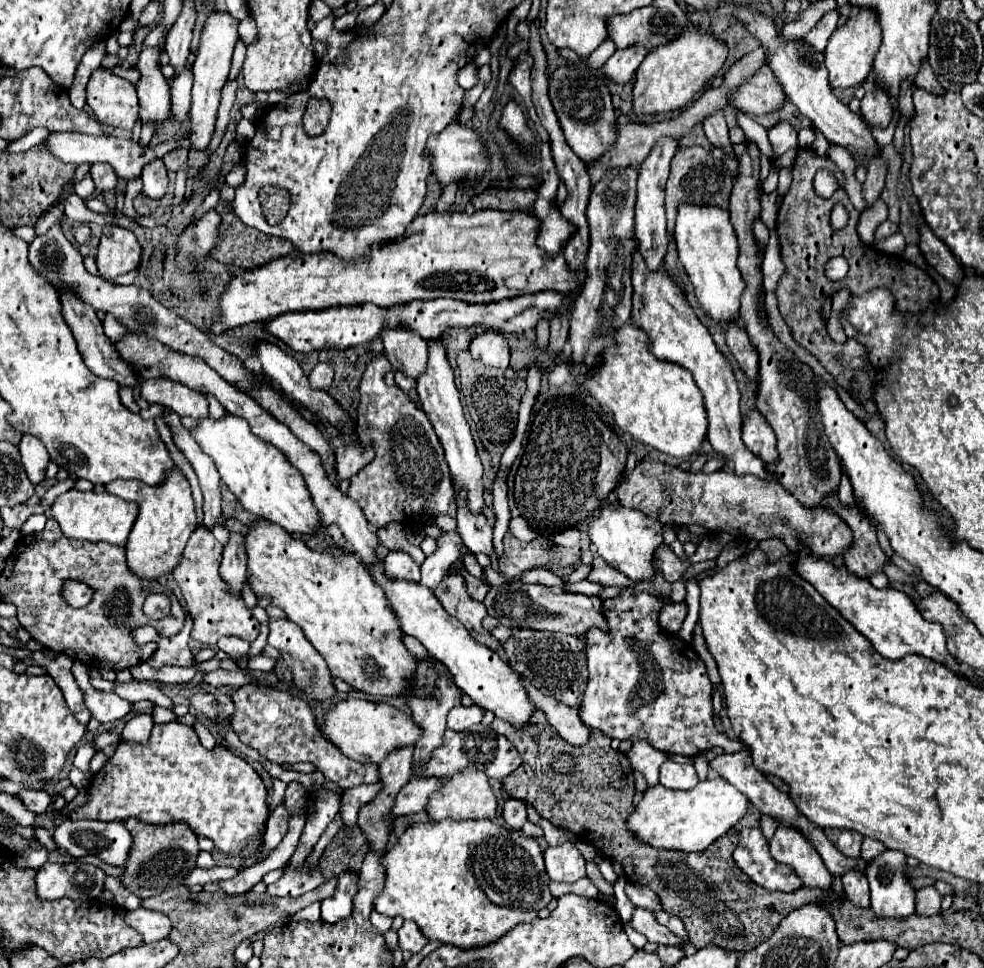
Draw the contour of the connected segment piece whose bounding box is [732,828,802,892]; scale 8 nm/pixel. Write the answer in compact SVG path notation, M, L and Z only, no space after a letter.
M742 828L740 842L732 854L736 866L748 874L748 878L766 888L778 892L794 892L802 888L802 880L780 862L774 862L768 850L768 840L760 828Z

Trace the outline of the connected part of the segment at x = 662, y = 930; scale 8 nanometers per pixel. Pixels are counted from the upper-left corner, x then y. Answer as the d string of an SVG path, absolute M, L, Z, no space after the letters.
M636 908L630 922L638 932L642 932L648 938L648 942L656 942L656 944L664 944L664 946L686 946L680 936L670 932L666 926L660 926L654 920L654 914L650 910Z

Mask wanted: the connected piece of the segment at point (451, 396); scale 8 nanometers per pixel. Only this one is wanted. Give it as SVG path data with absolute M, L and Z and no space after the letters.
M438 338L438 342L428 342L428 364L426 364L426 372L420 374L418 378L418 394L422 400L422 410L426 412L426 416L430 418L440 444L446 452L446 462L450 466L450 472L458 484L458 488L466 488L468 490L468 506L472 512L482 512L484 506L484 486L482 486L482 464L480 458L476 454L476 446L470 434L470 428L466 424L466 418L462 414L462 404L460 404L460 394L456 390L454 384L454 376L452 376L452 368L450 362L446 358L446 348L444 348L444 338Z

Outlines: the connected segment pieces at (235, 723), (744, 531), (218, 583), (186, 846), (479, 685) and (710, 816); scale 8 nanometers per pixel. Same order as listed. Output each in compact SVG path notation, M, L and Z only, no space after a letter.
M248 684L238 688L232 694L234 702L234 714L230 716L232 730L238 734L238 738L260 752L260 756L284 764L284 762L310 762L314 764L326 780L338 784L342 790L354 788L360 784L374 784L378 782L378 766L354 762L346 758L334 744L330 744L316 724L316 718L310 710L310 706L292 692L282 692L274 686L266 684Z
M642 458L616 488L618 500L626 508L638 508L650 518L668 526L700 524L712 530L738 532L744 538L782 538L790 552L808 548L814 556L836 558L842 562L842 552L852 542L850 528L830 510L802 506L776 480L760 480L750 474L738 476L728 470L712 474L686 474L658 460Z
M196 528L186 544L186 550L182 552L182 562L178 562L172 570L174 580L182 590L186 610L194 618L192 638L206 646L216 646L222 636L238 636L246 642L254 642L260 634L260 622L246 608L240 594L230 594L230 590L226 590L226 582L222 582L218 574L220 558L222 544L206 528Z
M128 818L126 828L134 836L134 846L130 850L130 860L120 880L138 898L150 898L160 894L162 890L182 884L182 880L196 866L196 856L200 850L198 840L196 840L196 834L190 832L184 822L172 822L166 826L150 826L146 822L144 824L138 822L138 818Z
M378 556L370 564L366 564L366 568L374 578L374 582L384 590L386 600L402 626L402 632L414 636L434 660L444 664L446 670L454 676L456 686L464 694L468 694L476 706L494 712L498 718L510 722L514 728L522 728L530 724L530 716L536 710L536 706L534 702L530 702L530 696L526 694L520 676L498 656L496 650L490 650L488 646L474 642L474 638L470 638L470 632L462 626L462 622L446 614L438 598L426 586L420 586L418 582L394 580L386 576Z
M704 780L690 790L668 790L660 784L648 786L642 800L630 814L628 830L642 844L664 850L700 852L706 850L716 838L734 828L748 810L748 798L730 786L726 780Z

